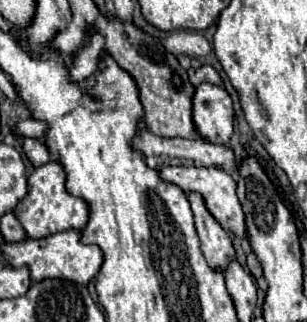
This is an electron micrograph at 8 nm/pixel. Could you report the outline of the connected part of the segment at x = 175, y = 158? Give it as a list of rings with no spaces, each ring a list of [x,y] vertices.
[[[140,129],[138,135],[136,135],[136,139],[134,139],[134,147],[144,153],[146,163],[152,169],[156,169],[156,167],[162,169],[162,167],[168,167],[168,165],[218,167],[218,169],[222,169],[226,173],[232,173],[232,171],[238,169],[234,151],[228,145],[216,145],[216,143],[210,143],[210,141],[204,141],[204,139],[164,139],[164,137],[156,139],[156,137],[158,135],[152,135],[148,129]]]

